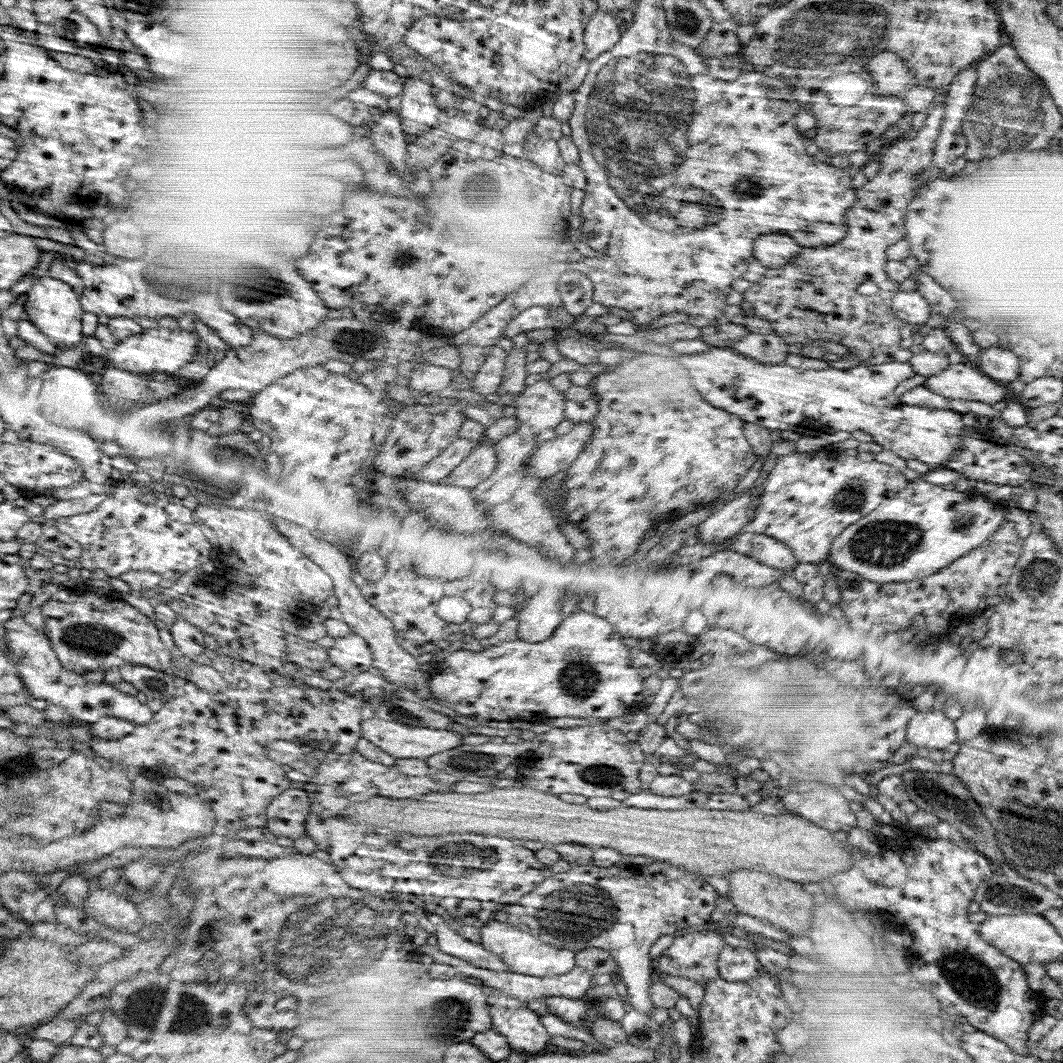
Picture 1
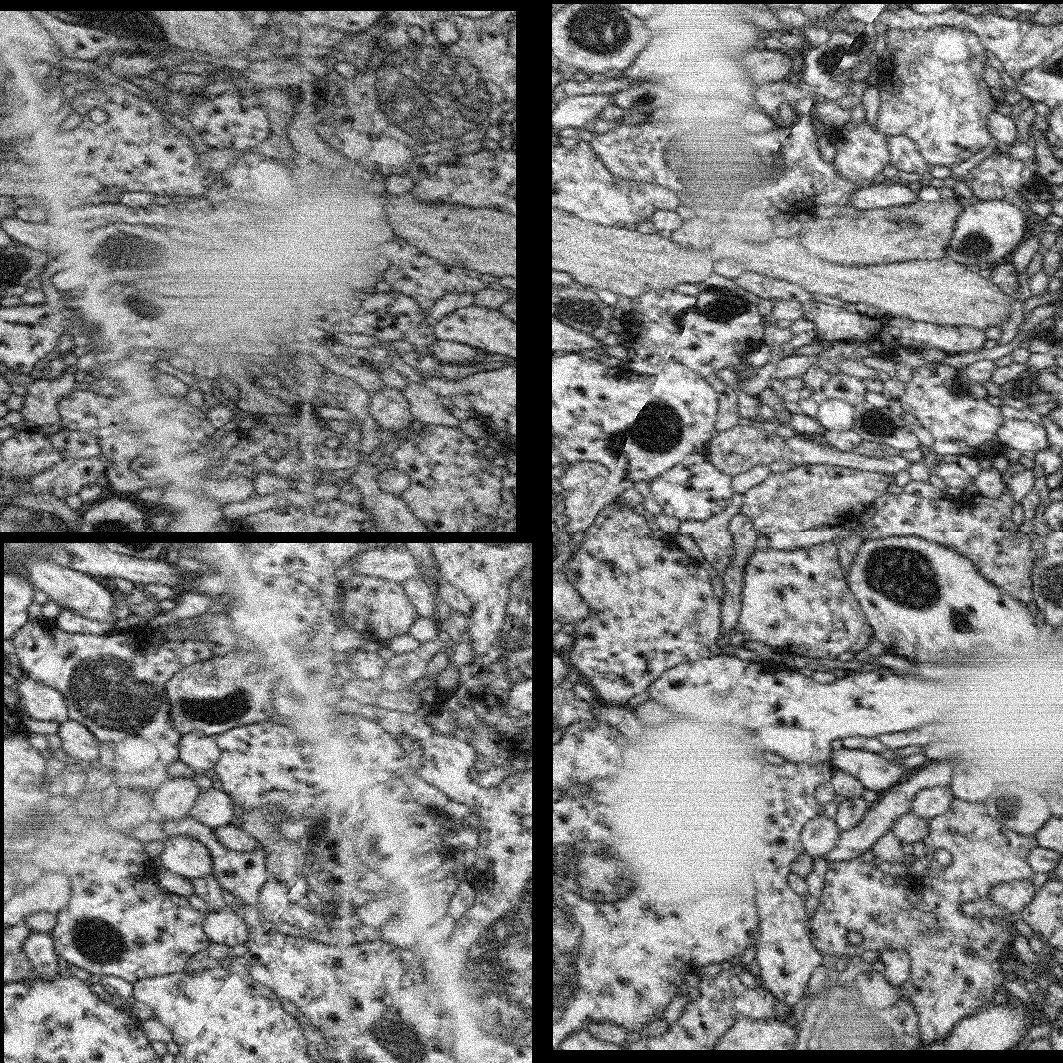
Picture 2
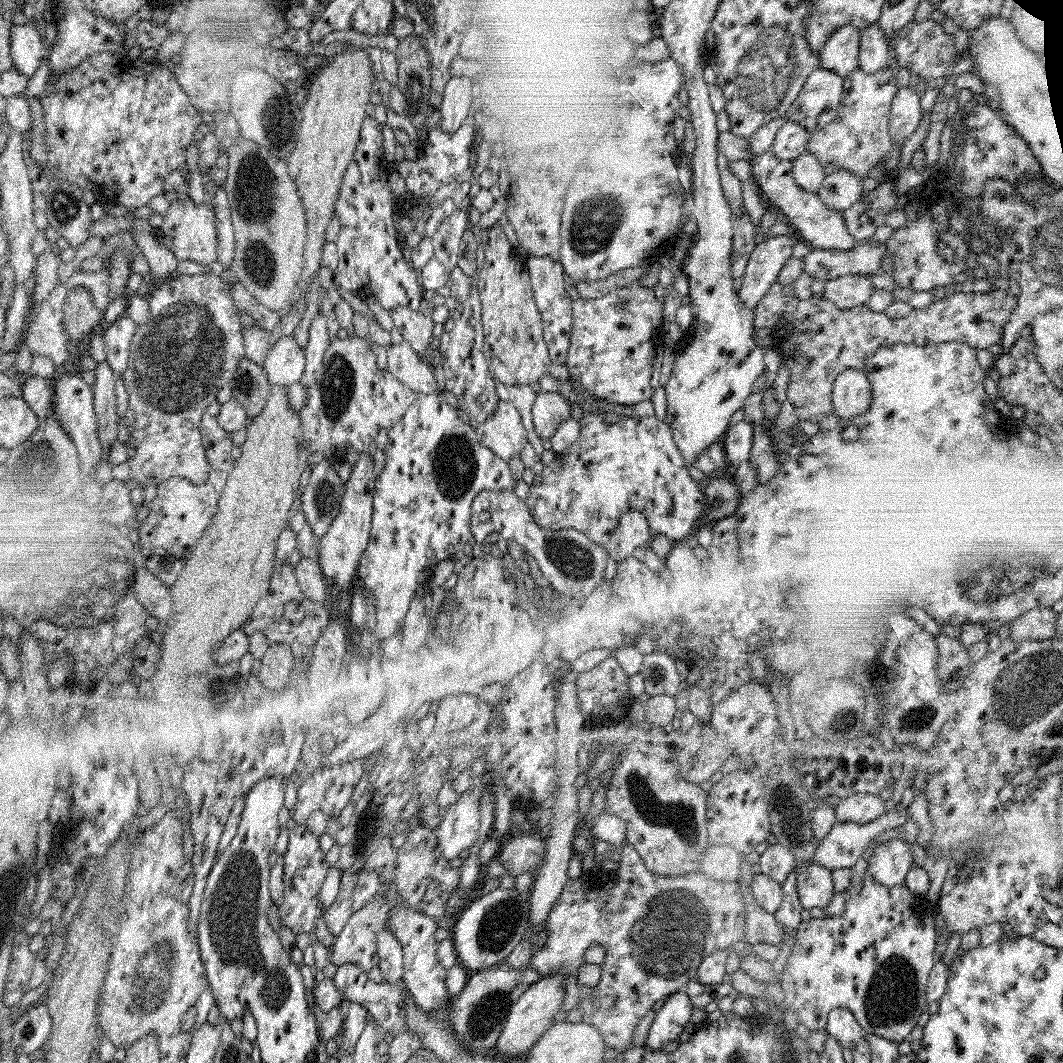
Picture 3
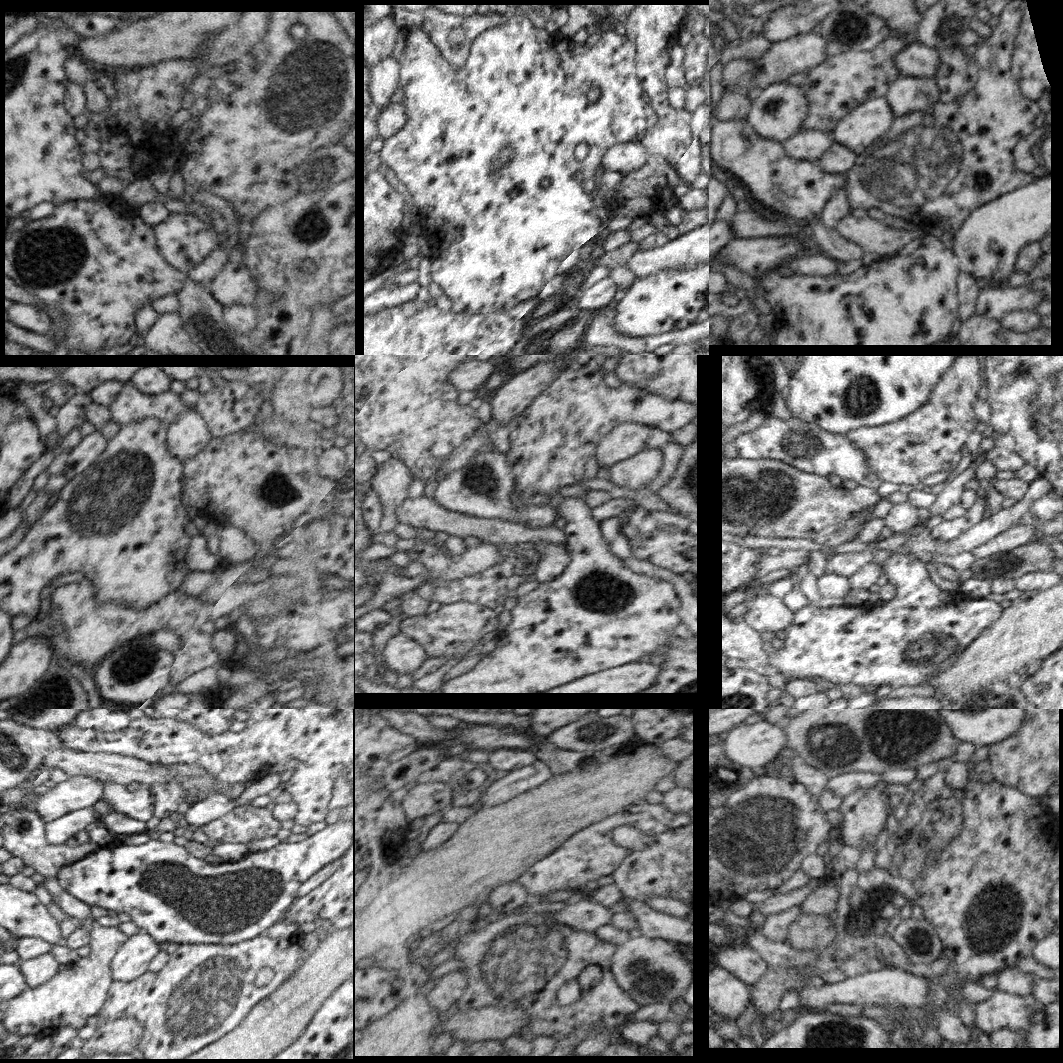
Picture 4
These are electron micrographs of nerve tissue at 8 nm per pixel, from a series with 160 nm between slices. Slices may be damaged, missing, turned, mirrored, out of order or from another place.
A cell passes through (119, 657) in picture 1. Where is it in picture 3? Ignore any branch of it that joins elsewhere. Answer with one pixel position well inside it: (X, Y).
(300, 909)

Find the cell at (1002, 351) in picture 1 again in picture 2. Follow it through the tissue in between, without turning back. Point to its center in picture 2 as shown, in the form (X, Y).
(934, 802)

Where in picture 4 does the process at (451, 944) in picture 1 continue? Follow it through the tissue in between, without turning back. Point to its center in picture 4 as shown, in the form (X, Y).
(587, 914)

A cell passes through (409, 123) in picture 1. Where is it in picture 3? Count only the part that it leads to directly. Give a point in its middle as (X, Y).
(856, 809)

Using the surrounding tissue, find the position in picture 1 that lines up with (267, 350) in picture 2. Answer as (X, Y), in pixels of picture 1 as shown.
(227, 645)

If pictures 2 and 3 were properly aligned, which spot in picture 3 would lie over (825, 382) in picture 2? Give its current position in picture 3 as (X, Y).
(408, 276)

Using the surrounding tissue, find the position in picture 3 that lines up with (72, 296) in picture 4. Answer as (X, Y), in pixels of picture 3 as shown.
(848, 977)

